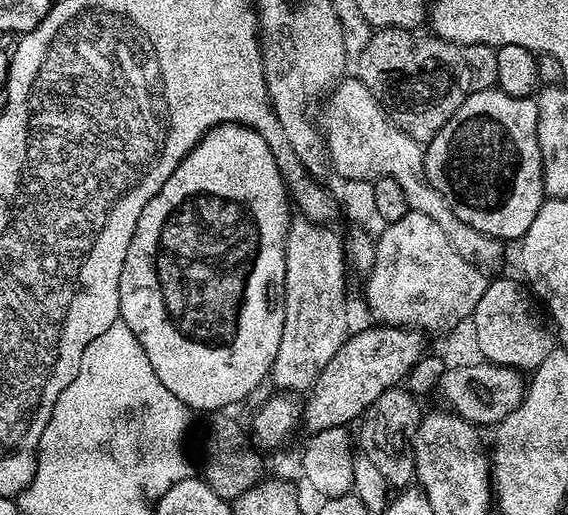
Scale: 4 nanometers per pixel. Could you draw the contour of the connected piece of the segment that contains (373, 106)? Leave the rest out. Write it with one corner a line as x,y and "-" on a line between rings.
345,76
331,90
330,96
332,97
326,103
322,117
320,113
320,123
326,139
331,168
339,178
371,182
382,177
390,177
396,180
396,183
400,184
400,187
403,188
404,197
409,203
411,212
422,213
432,219
434,223
439,224
444,235
448,236
448,243
452,243
452,247
456,247
456,251
460,251
460,255
464,255
464,259
468,259
473,265
479,267
501,263
502,249
504,249
503,242
499,241
497,237
489,237
480,231
476,231
476,227
468,227
468,223
464,223
464,219
460,219
451,211
450,205
432,187
431,181
427,177
425,150
421,142
412,139
410,135
395,124
391,117
387,115
386,109
372,95
372,91
357,76

